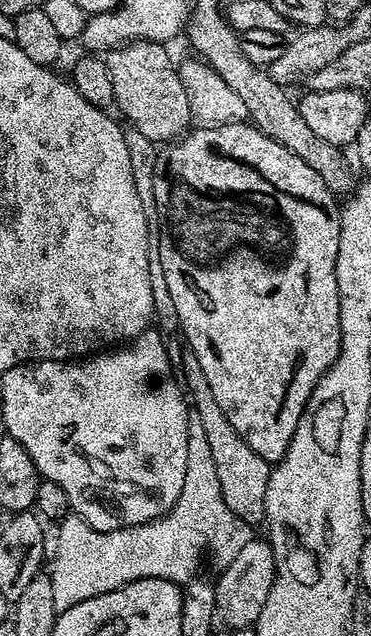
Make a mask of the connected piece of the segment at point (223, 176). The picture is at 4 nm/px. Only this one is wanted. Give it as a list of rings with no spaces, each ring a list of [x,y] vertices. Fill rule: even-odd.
[[[249,122],[198,126],[163,148],[166,149],[163,152],[161,149],[154,158],[154,193],[156,214],[160,222],[156,241],[157,267],[158,264],[162,267],[162,280],[166,283],[170,304],[186,335],[185,347],[190,348],[200,361],[200,370],[204,370],[204,378],[212,390],[212,398],[216,398],[216,406],[224,410],[224,418],[228,418],[232,430],[236,430],[236,434],[240,434],[240,438],[248,442],[248,446],[252,446],[260,458],[273,466],[284,458],[308,398],[318,385],[318,379],[328,371],[332,362],[336,362],[340,354],[340,286],[336,284],[336,258],[340,250],[342,229],[339,201],[328,190],[328,186],[324,186],[324,178],[320,178],[320,174],[316,174],[308,162],[296,158],[292,150],[280,146],[280,142],[264,135]]]

